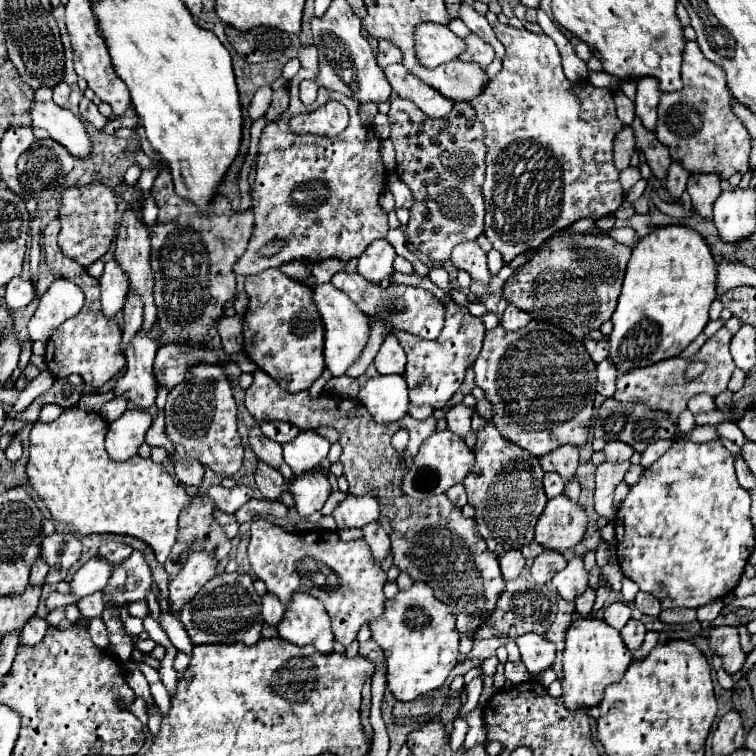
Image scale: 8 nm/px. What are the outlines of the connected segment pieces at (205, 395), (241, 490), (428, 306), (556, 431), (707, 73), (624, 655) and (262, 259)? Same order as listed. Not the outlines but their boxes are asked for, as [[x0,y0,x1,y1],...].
[[165,364,243,476],[207,486,253,514],[331,272,445,340],[473,320,595,456],[657,42,749,178],[563,614,633,708],[233,46,387,274]]

